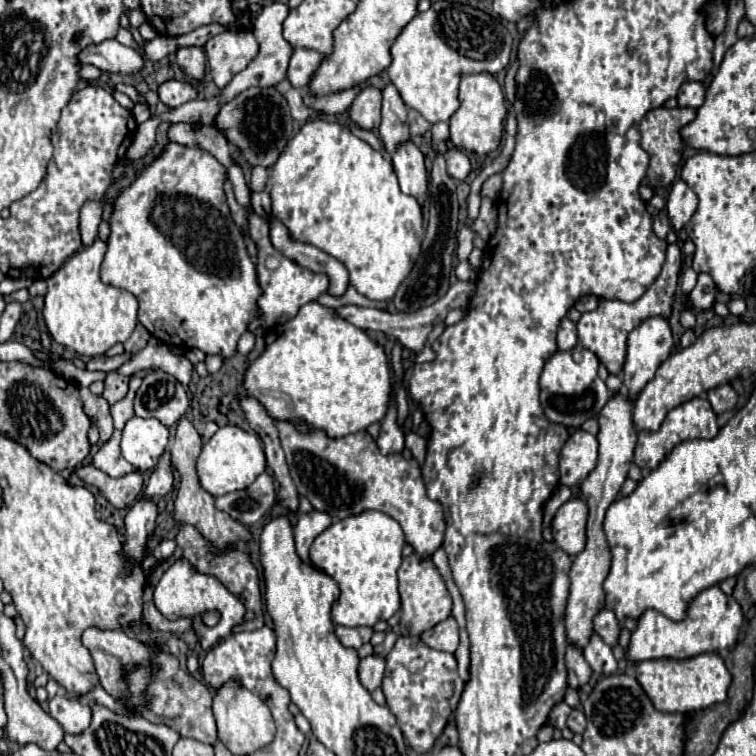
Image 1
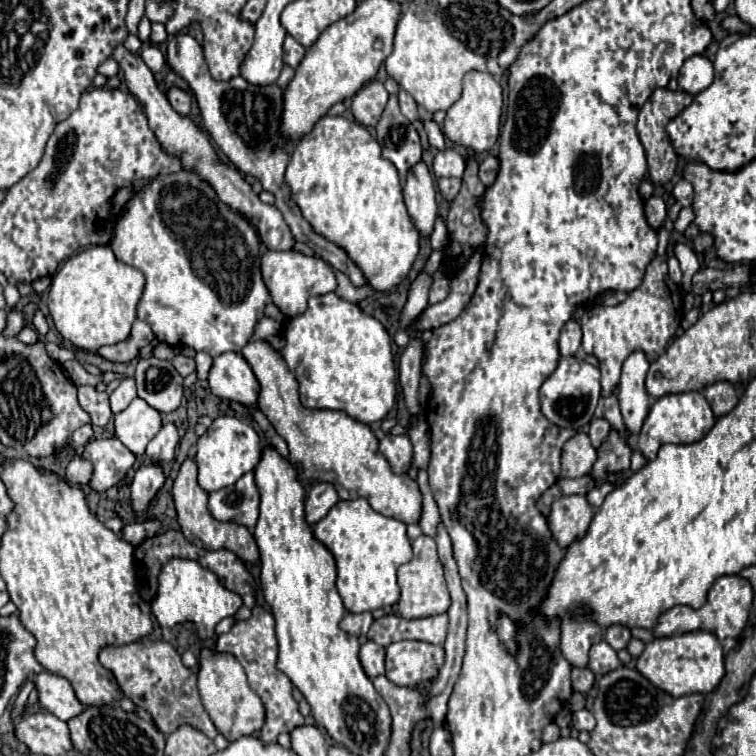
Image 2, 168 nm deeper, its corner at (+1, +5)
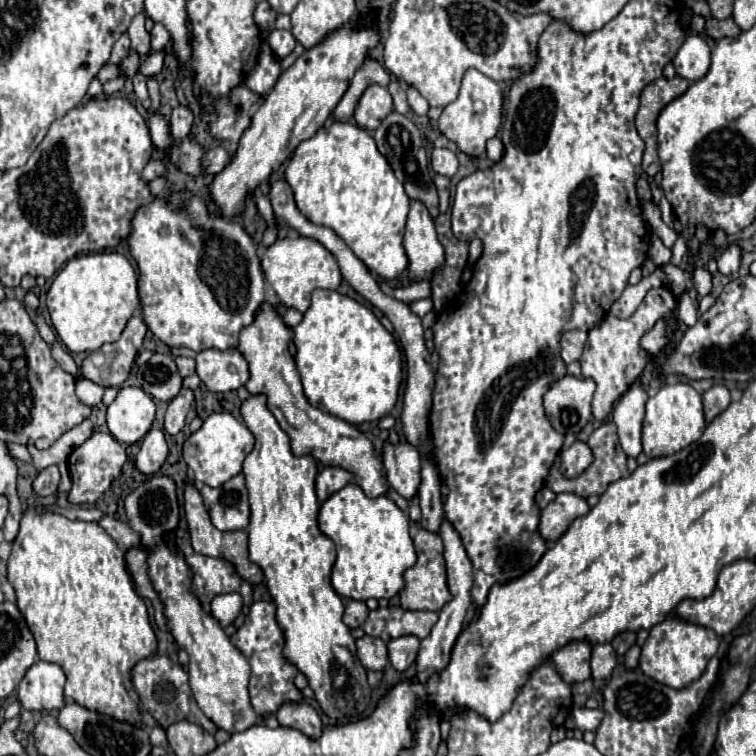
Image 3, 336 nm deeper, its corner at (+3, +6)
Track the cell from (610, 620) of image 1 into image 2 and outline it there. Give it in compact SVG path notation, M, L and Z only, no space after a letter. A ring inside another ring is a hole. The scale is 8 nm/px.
M611 625L611 627L607 627L607 631L605 631L605 641L607 641L615 651L625 649L627 643L631 641L631 631L629 631L627 627L623 627L623 625Z

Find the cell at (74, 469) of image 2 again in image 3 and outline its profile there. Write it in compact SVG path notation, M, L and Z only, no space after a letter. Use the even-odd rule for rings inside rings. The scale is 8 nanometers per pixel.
M49 466L49 468L45 468L43 472L39 472L39 476L35 478L33 490L35 490L35 494L39 494L39 496L55 494L55 490L57 490L57 486L59 486L59 480L61 480L61 474L59 474L57 466Z

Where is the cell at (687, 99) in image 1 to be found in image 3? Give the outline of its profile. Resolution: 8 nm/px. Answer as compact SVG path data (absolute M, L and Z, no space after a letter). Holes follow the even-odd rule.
M691 34L679 48L677 56L673 58L677 76L687 78L689 82L697 82L699 78L703 78L703 74L707 74L711 64L709 54L711 50L707 42L699 34Z

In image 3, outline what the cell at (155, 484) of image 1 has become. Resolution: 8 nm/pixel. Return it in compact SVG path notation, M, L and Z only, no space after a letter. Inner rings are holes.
M181 388L181 392L169 402L169 408L165 412L165 424L163 424L163 432L165 434L179 434L183 424L185 424L185 416L191 408L193 402L193 390L189 388Z

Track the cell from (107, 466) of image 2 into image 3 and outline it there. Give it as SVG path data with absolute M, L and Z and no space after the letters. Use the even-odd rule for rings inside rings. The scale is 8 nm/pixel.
M95 432L85 444L75 448L69 456L69 472L73 480L73 488L69 492L69 502L73 504L93 504L121 474L121 466L127 460L127 450L119 444L111 434Z

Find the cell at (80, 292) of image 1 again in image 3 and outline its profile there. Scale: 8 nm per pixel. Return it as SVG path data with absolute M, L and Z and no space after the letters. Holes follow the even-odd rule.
M89 252L71 258L47 292L51 322L69 352L93 352L103 344L117 342L137 306L137 274L119 252Z

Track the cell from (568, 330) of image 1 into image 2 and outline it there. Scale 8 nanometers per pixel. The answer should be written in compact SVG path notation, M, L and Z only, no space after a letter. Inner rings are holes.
M569 321L563 327L561 339L559 339L561 357L573 357L579 347L581 347L581 325L577 321Z

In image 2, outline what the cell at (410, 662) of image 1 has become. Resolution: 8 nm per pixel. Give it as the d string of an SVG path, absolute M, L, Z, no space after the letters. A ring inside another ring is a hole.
M397 641L387 647L387 677L401 687L417 687L437 677L443 659L443 647L425 641Z

